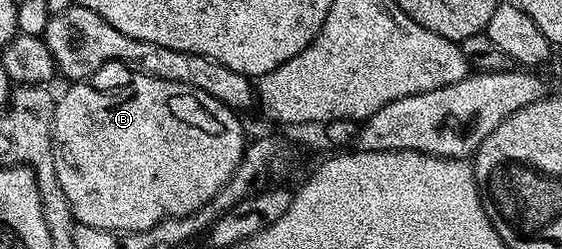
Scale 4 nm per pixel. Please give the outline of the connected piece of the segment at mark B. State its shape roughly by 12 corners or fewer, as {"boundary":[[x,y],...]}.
{"boundary":[[136,74],[55,99],[81,226],[149,230],[232,179],[237,111]]}

